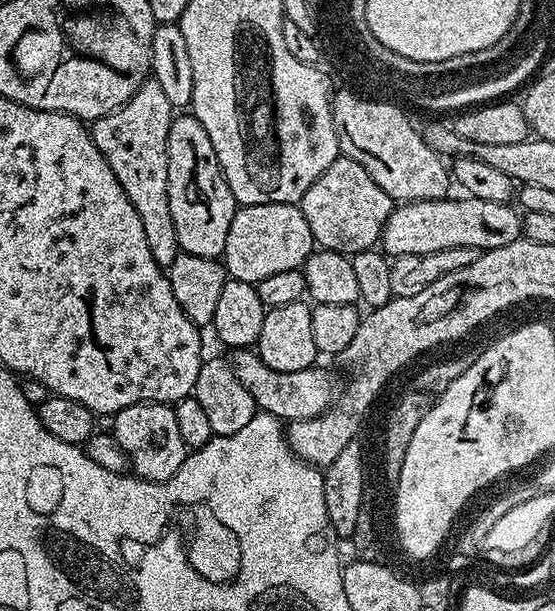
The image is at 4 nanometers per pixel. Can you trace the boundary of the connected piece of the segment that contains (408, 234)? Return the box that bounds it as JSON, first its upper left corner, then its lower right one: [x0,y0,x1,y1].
[381,196,522,258]

